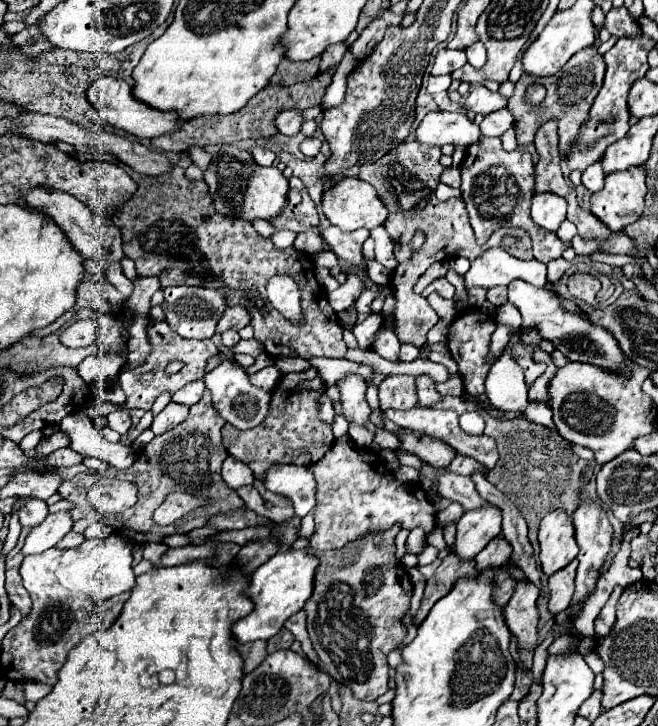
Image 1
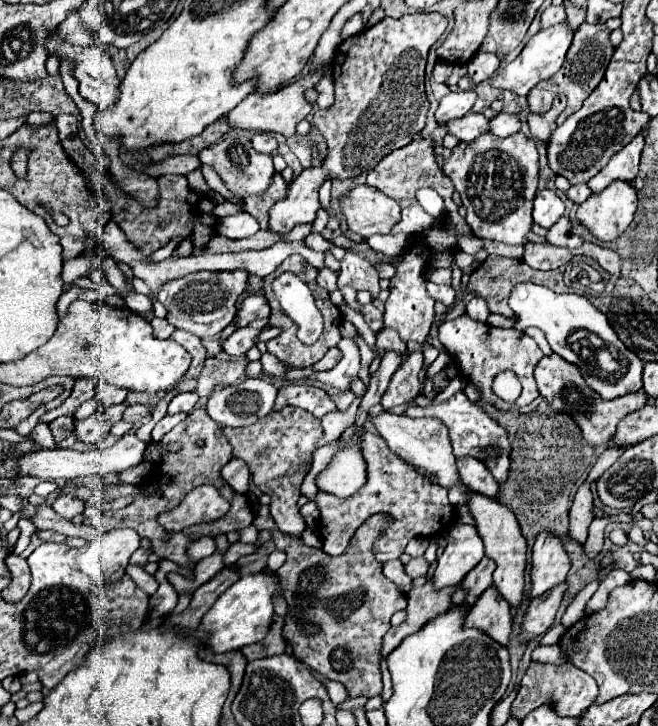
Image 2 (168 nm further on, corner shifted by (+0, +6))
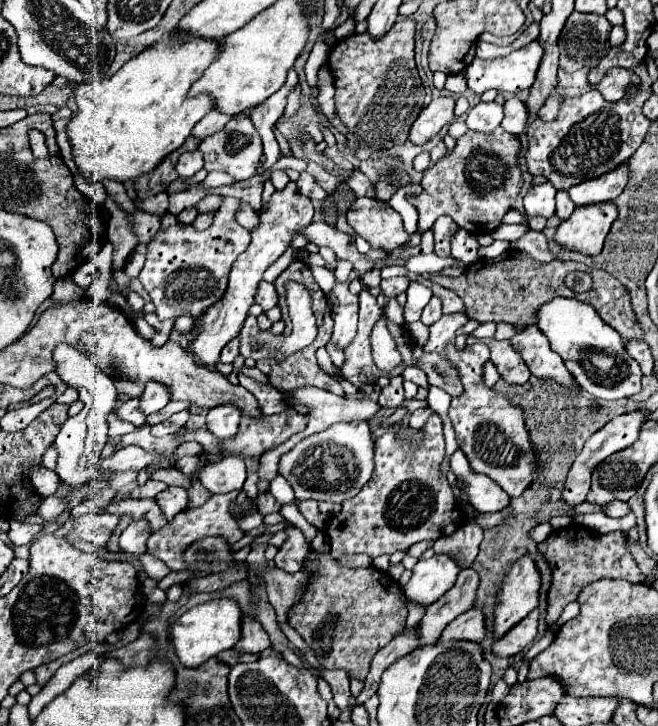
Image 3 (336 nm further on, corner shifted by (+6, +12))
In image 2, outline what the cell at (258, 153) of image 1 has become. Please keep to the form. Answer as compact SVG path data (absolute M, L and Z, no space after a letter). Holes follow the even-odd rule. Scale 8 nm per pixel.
M262 132L262 134L254 134L252 146L254 146L254 150L258 150L258 152L262 152L262 154L272 154L278 144L276 144L276 138L274 138L272 134Z

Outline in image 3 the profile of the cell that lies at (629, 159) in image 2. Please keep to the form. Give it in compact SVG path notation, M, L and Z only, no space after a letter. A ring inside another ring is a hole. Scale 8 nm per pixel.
M628 166L618 168L616 172L608 172L608 176L600 176L596 180L588 180L568 190L570 200L576 206L590 206L600 202L614 202L628 182Z

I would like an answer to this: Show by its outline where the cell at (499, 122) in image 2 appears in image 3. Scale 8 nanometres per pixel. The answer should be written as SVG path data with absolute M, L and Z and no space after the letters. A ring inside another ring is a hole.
M516 96L508 98L504 102L504 120L502 120L502 128L506 132L510 132L512 136L520 138L524 134L524 128L526 128L526 122L528 122L528 110L526 110L526 104L522 100L518 100Z

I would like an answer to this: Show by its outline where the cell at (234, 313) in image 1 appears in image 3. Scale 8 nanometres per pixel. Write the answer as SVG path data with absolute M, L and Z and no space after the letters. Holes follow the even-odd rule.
M260 282L258 292L256 292L256 302L264 308L264 312L268 312L272 306L276 306L278 304L278 292L276 292L274 284Z

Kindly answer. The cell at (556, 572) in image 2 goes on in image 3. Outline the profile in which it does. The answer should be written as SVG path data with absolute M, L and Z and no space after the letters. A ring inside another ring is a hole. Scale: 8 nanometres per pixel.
M532 556L520 558L506 574L496 594L494 638L502 638L510 628L524 620L538 606L540 574Z

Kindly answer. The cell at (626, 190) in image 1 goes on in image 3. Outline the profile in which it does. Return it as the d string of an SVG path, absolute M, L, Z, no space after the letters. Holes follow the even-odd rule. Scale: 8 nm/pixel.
M592 204L588 208L576 208L572 216L558 226L554 242L566 250L582 252L584 256L596 256L600 254L604 238L616 216L618 212L614 204Z

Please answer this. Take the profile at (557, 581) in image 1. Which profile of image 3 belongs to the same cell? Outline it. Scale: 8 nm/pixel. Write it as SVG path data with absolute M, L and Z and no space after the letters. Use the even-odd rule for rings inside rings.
M538 610L530 612L516 628L512 628L504 638L492 644L492 654L500 658L512 658L522 652L528 644L532 644L538 628Z

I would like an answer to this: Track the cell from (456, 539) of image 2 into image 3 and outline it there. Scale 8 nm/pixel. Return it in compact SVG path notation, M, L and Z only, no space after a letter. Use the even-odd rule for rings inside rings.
M434 556L430 560L418 560L408 584L400 586L400 592L406 602L430 606L452 588L458 572L460 566L450 556Z

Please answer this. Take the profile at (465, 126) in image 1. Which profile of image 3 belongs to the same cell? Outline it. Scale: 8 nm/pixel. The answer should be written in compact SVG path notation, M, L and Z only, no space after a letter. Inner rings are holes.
M480 102L478 106L474 106L466 118L466 124L470 130L476 130L476 132L492 132L496 126L500 126L504 118L504 106L498 104L498 102Z

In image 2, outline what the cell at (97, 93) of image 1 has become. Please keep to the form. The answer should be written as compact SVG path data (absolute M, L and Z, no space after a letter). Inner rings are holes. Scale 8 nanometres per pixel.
M50 34L48 52L58 52L60 58L70 58L76 62L74 76L80 82L80 94L98 108L108 108L118 100L120 80L110 54L102 46L92 44L88 48L78 48L58 40L56 34Z

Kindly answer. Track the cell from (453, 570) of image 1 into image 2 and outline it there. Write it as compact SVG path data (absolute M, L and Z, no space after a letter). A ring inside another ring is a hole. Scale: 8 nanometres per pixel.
M428 576L426 584L420 588L412 588L406 596L408 596L408 618L388 630L384 642L382 642L382 656L388 656L406 636L414 634L416 630L420 630L430 618L434 618L434 614L440 614L442 610L450 608L450 598L456 590L460 590L462 584L456 586L448 586L448 588L434 588L434 580L432 576Z

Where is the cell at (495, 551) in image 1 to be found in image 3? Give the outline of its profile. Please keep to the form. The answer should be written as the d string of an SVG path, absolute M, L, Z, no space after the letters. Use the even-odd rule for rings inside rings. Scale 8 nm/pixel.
M466 568L458 574L456 584L446 592L436 604L428 606L424 618L418 624L418 636L420 644L418 646L430 646L434 644L442 630L462 612L470 610L476 598L476 588L478 588L478 576L472 568Z

